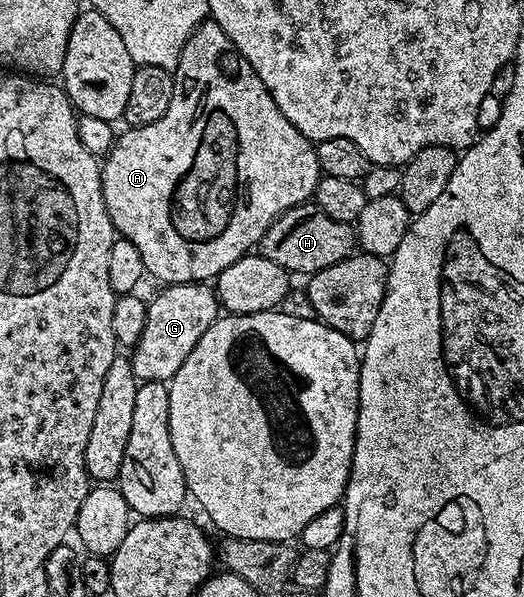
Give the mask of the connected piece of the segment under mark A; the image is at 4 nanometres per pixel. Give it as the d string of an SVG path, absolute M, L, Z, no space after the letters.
M212 20L200 22L191 32L191 36L183 44L183 52L177 61L176 70L172 71L175 92L171 96L171 108L159 120L155 120L146 126L125 128L116 135L112 148L104 155L101 168L101 187L103 188L103 200L107 212L111 216L111 224L114 231L120 237L131 240L135 248L139 248L139 256L143 256L143 264L148 277L161 284L176 284L178 282L208 283L216 279L223 272L223 268L231 268L235 260L244 258L260 243L261 237L267 232L267 228L281 213L296 206L308 203L317 193L317 183L323 175L317 159L317 147L309 139L305 138L279 112L275 100L267 92L263 80L247 64L247 60L237 51L237 45L219 28L219 24Z

